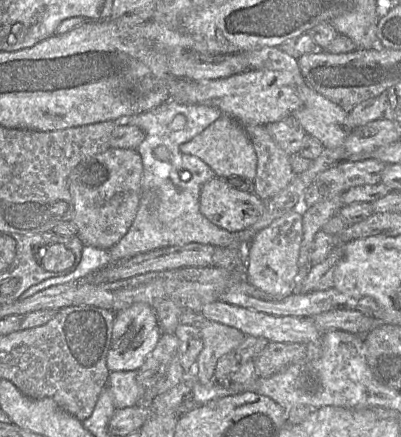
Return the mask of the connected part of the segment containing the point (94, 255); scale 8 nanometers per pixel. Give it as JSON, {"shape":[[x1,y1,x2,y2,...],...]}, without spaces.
{"shape":[[84,245,82,249,82,257,77,267,70,273,52,277,43,280,28,288,20,297,19,301,27,299,34,294,59,284,65,284,80,278,83,278,93,272,96,272,108,264,110,264,110,256,108,250,99,249,93,246]]}

